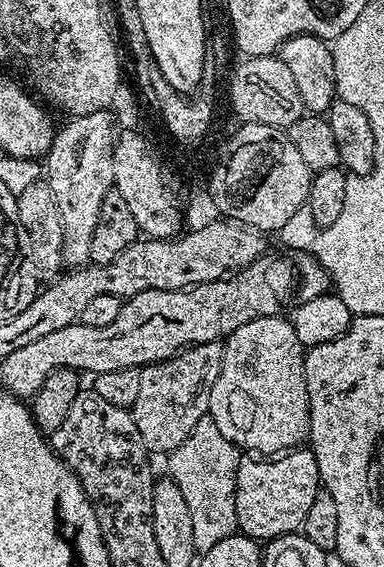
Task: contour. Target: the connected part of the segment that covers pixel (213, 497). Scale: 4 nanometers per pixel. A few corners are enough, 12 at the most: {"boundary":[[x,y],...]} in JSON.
{"boundary":[[207,415],[167,458],[197,550],[237,532],[241,450]]}

